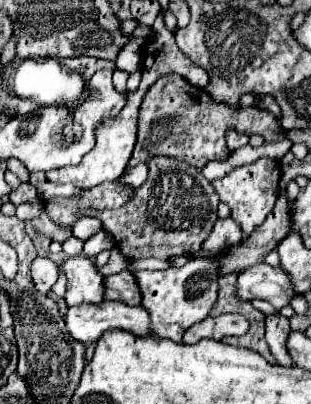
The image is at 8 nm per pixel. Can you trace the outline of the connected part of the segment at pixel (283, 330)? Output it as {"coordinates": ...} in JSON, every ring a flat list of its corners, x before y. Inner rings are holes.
{"coordinates":[[282,315,266,317,266,343,270,347,270,353,274,355,276,363,282,367,294,367,294,361,288,357,286,351,286,337,290,333,288,319]]}

